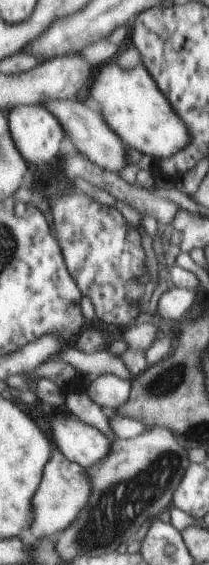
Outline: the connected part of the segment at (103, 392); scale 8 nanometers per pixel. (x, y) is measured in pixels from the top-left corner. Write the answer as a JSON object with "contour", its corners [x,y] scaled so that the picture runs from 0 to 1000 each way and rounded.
{"contour":[[[483,662],[416,681],[416,703],[498,726],[545,726],[612,708],[617,673],[584,673],[545,662]]]}

